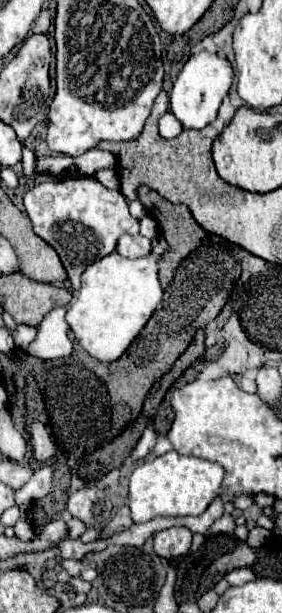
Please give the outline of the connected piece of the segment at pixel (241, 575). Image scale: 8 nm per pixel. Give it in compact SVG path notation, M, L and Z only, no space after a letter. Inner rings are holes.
M242 567L242 569L230 571L224 579L226 579L230 585L244 585L244 583L248 583L248 581L256 581L256 575L252 573L252 569Z

